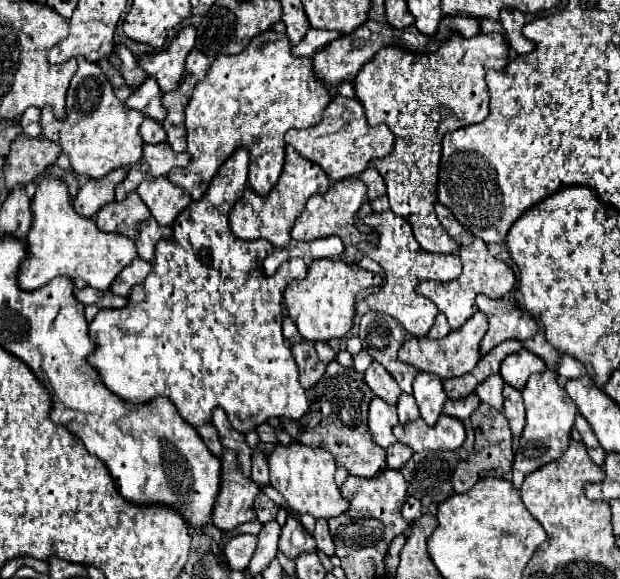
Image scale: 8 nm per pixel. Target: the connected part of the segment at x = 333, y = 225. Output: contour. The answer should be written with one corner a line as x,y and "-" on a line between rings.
346,178
342,182
334,182
326,194
308,198
304,212
298,216
298,220
292,228
292,238
302,240
302,242
312,242
312,240
326,238
326,236
340,236
346,248
341,259
348,264
357,264
363,258
363,254
357,250
358,242
378,238
375,234
360,234
354,226
354,214
358,212
358,208
362,206
364,200
366,200
366,186
358,178

